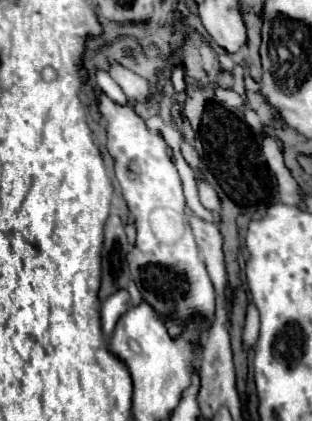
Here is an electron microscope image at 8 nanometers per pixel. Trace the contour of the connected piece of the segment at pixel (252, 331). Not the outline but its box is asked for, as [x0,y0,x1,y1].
[244,303,260,349]

